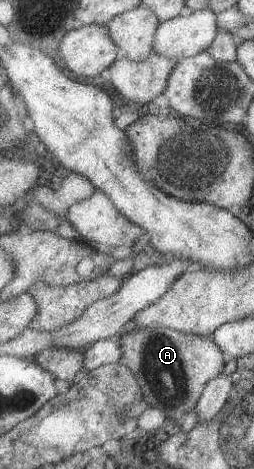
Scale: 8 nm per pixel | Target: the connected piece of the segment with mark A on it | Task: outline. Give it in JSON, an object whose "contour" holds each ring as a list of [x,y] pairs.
{"contour":[[[168,327],[131,328],[119,339],[123,357],[136,375],[149,406],[165,410],[168,418],[176,422],[181,422],[184,415],[195,410],[206,385],[224,372],[229,358],[215,339],[186,334]]]}

